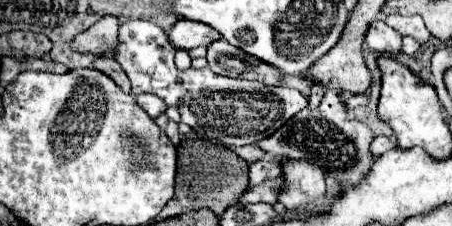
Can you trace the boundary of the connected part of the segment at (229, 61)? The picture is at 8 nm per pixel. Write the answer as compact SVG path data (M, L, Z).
M214 40L206 46L208 54L208 68L216 74L230 76L230 78L244 78L244 80L258 80L264 84L278 84L282 78L278 70L258 62L258 58L238 50L236 46L226 44L224 40Z

